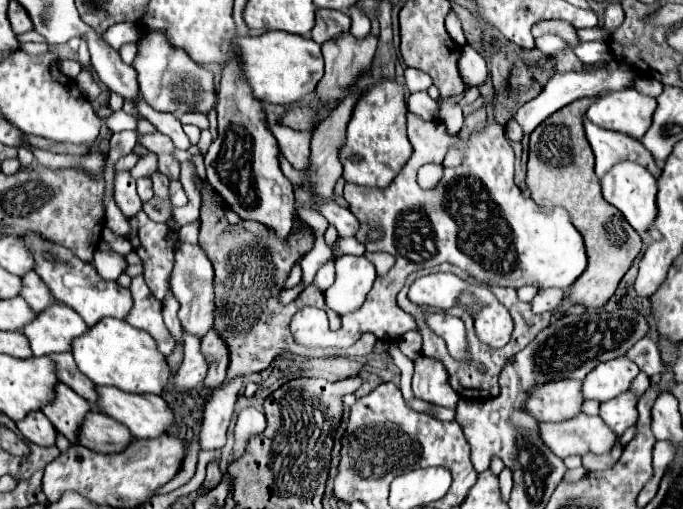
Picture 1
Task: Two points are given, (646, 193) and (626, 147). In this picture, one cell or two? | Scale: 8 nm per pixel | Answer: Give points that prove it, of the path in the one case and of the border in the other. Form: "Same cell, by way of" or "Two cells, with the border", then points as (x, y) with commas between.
Two cells, with the border (599, 179), (603, 178), (604, 174), (607, 174), (608, 170), (612, 169), (612, 166), (623, 161), (634, 161), (641, 164), (657, 179)

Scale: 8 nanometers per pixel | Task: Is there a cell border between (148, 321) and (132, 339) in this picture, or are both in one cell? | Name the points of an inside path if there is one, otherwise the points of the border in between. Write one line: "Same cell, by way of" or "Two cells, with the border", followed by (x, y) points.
Two cells, with the border (124, 319), (128, 321), (128, 324), (135, 326), (137, 329), (148, 332), (156, 341), (157, 349), (165, 357), (169, 358)

